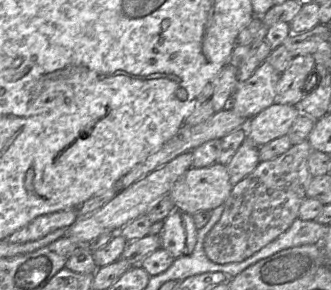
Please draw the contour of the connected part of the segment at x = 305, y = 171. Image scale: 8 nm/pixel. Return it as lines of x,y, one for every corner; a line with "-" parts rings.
308,139
280,156
263,161
255,170
233,186
224,203
220,220
204,239
206,256
217,264
241,262
283,234
299,218
299,209
307,198
312,179
308,158
313,151

